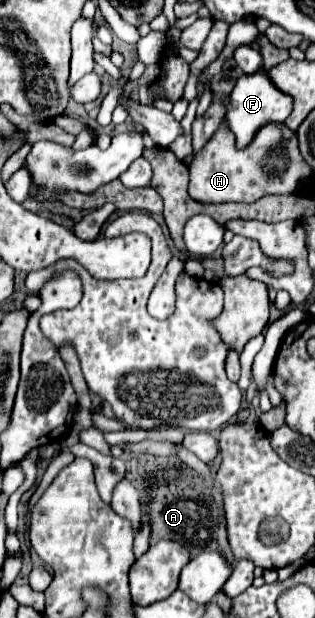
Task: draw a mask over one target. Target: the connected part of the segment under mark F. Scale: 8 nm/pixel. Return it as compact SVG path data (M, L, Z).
M265 72L251 76L243 74L241 78L237 78L237 84L231 92L231 102L227 106L225 120L229 130L235 134L237 144L243 148L255 136L255 130L259 130L259 126L267 122L285 122L291 110L293 110L293 98L289 94L283 94Z

